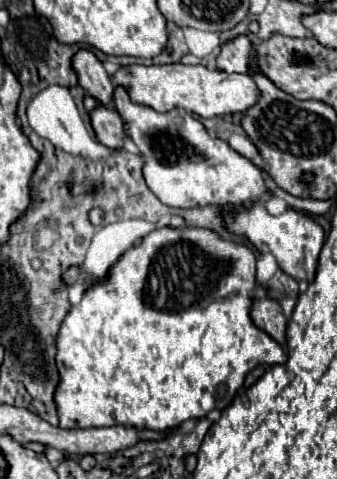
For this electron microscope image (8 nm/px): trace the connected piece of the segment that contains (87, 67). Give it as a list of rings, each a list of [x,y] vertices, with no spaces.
[[[91,50],[75,52],[75,58],[71,58],[71,68],[75,70],[79,86],[85,92],[97,98],[103,106],[111,106],[113,102],[111,76],[105,72],[101,60]]]

